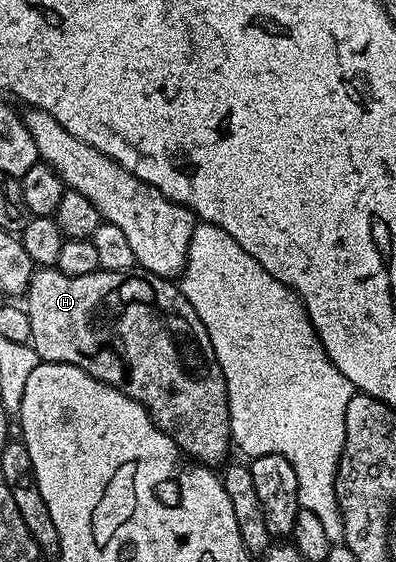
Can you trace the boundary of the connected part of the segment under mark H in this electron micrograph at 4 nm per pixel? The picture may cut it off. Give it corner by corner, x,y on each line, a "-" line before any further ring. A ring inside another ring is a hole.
45,267
36,270
31,276
29,285
25,292
25,308
29,317
32,335
30,344
35,348
40,360
44,363
68,363
93,377
97,377
102,383
110,387
117,387
137,401
145,410
151,413
153,422
172,439
183,454
194,459
195,462
204,465
222,464
228,458
227,447
232,446
231,442
231,418
229,417
229,401
227,400
227,386
225,377
221,373
221,365
217,361
217,353
213,353
213,341
209,341
209,333
205,325
201,325
201,317
197,317
197,309
189,305
183,292
170,279
163,279
160,275
154,275
142,269
129,271
94,271
85,273
85,277
65,277
55,267

